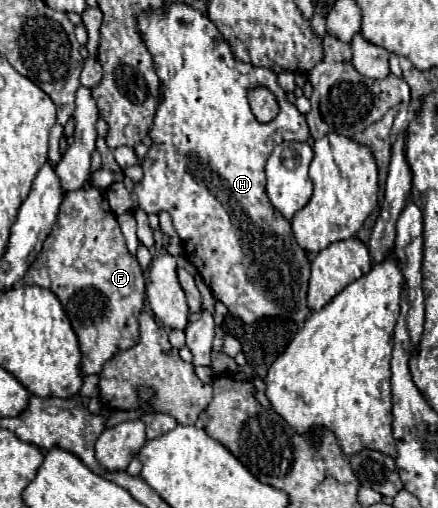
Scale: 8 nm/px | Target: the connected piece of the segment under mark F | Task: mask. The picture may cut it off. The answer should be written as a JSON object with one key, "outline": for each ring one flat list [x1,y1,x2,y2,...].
{"outline":[[84,186,66,194,58,220,46,236,42,250,30,264,22,282,52,290,70,318,78,336,82,376,100,374,106,360,118,350,128,350,140,340,138,316,144,306,144,272,126,248,124,236,100,188]]}

